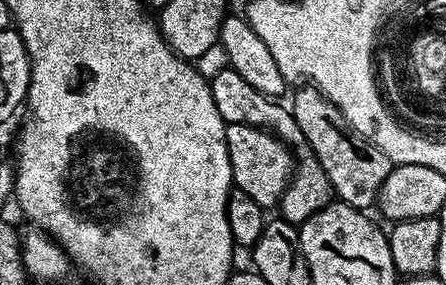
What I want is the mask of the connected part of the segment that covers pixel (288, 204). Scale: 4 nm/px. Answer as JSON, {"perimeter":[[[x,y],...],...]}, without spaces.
{"perimeter":[[[229,66],[209,77],[208,83],[212,90],[212,102],[216,102],[216,110],[220,110],[220,118],[227,124],[253,124],[256,128],[265,128],[292,149],[296,163],[293,165],[290,181],[282,192],[281,219],[300,226],[305,220],[312,218],[312,214],[316,214],[331,203],[332,189],[328,174],[324,174],[320,162],[315,158],[314,151],[307,144],[304,134],[300,132],[300,127],[296,124],[289,107],[281,108],[278,105],[281,103],[277,99],[260,94],[260,90],[252,90],[252,86],[248,86],[248,82],[244,82],[244,78],[240,78],[240,74],[236,74]]]}

